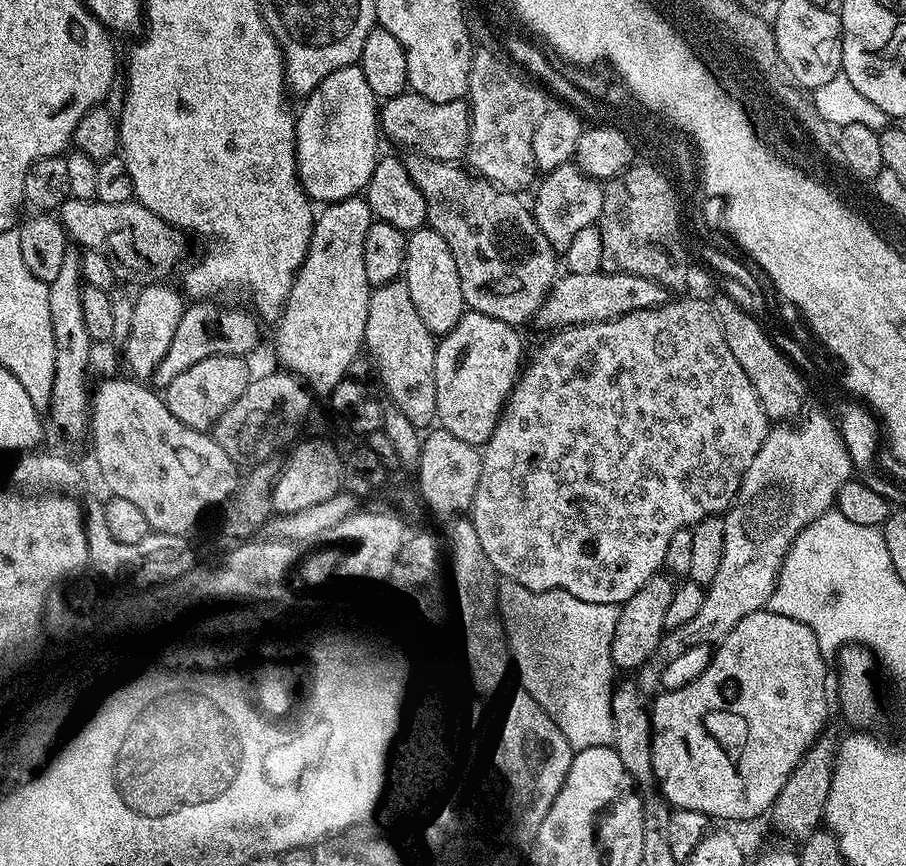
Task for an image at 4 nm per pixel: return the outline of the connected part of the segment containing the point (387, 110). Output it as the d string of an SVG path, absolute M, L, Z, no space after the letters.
M411 90L383 101L378 112L380 131L400 144L413 144L413 149L435 160L459 161L468 151L472 115L464 100L430 102Z

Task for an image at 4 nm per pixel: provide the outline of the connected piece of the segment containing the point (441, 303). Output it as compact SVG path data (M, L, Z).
M425 226L407 233L407 237L402 279L408 284L410 298L414 301L414 310L418 310L418 318L422 318L422 322L426 322L433 336L439 338L454 330L454 326L458 326L466 311L462 278L458 278L454 254L450 254L450 246L446 246L446 238L442 238L442 234Z

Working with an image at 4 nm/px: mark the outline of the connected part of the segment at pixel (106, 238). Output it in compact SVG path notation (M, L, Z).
M69 198L60 205L58 219L67 235L80 246L105 252L121 269L129 268L140 276L148 276L144 278L159 277L156 275L178 263L184 252L185 233L135 199L102 202Z

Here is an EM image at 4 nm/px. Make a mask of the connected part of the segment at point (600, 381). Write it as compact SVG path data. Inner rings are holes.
M673 299L671 302L663 304L660 308L634 310L626 313L625 316L619 316L606 322L578 324L557 331L555 334L549 335L552 337L541 346L540 353L532 360L532 365L529 368L527 365L523 369L522 375L512 391L512 395L508 398L504 411L500 413L500 420L496 424L494 434L488 439L487 444L483 445L480 458L482 474L480 475L478 490L474 494L470 509L470 519L474 522L474 530L478 530L478 539L482 541L482 548L486 550L486 556L490 558L490 562L494 562L496 573L503 577L504 580L513 580L516 584L526 586L535 592L554 592L559 590L574 594L574 598L582 598L582 602L598 602L599 604L623 606L651 576L657 575L665 567L664 559L667 556L670 538L673 538L678 530L692 528L710 516L727 513L728 509L732 507L732 502L736 499L740 489L742 478L746 474L750 462L754 462L754 454L758 454L762 442L769 434L770 421L768 415L764 413L764 407L756 393L756 387L750 382L750 378L746 378L746 370L742 370L742 366L738 366L738 358L734 358L734 354L730 354L730 346L726 346L724 331L720 325L719 318L716 317L715 312L712 310L711 303L704 301L703 304L700 300L675 300Z

